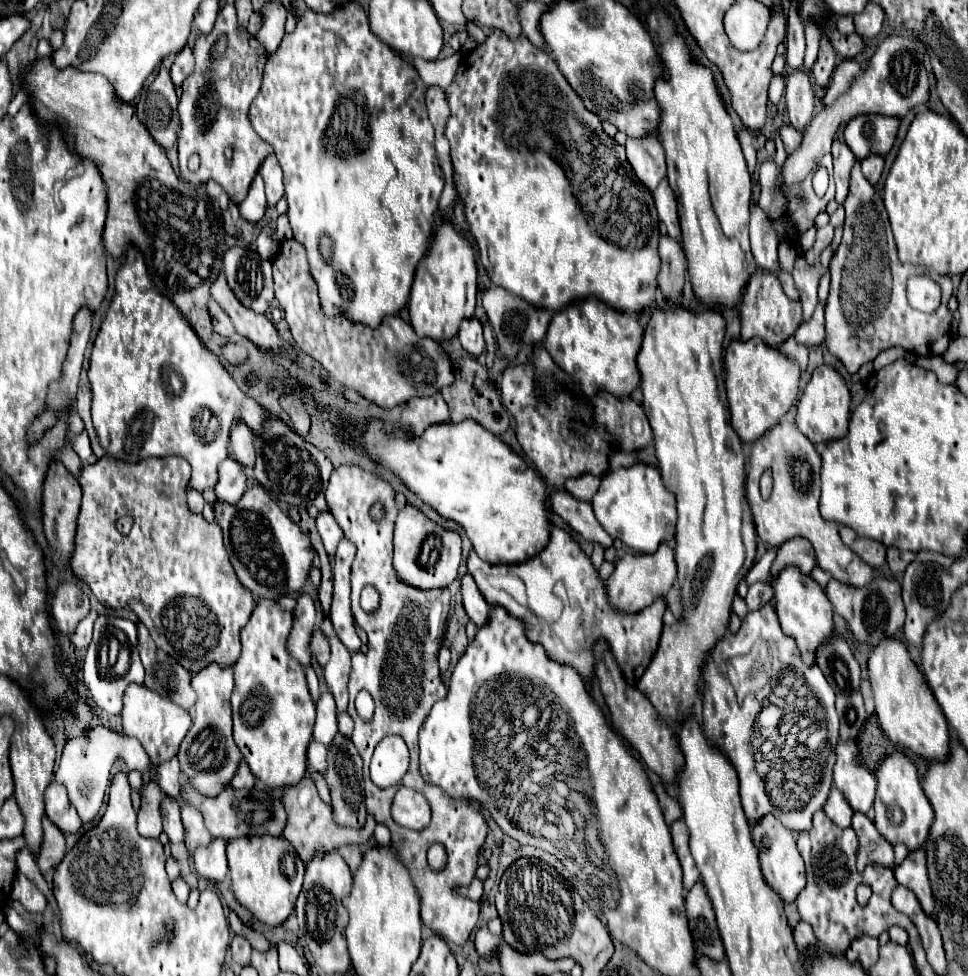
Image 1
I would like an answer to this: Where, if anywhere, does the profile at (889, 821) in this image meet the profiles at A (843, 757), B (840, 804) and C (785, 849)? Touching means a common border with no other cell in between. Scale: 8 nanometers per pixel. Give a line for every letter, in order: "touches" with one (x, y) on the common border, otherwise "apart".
A: touches (875, 790)
B: apart
C: apart

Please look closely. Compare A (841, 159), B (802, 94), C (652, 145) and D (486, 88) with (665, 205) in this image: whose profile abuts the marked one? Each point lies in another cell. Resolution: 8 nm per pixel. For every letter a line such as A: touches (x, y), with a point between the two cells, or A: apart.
A: apart
B: apart
C: touches (659, 184)
D: touches (655, 207)

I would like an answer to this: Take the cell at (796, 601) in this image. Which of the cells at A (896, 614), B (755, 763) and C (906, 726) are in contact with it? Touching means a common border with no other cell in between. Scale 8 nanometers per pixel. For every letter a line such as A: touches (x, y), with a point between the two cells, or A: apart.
A: touches (829, 600)
B: touches (790, 636)
C: apart

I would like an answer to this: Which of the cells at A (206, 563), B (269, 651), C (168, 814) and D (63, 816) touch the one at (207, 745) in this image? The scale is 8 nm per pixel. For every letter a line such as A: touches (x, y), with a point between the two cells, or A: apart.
A: touches (211, 664)
B: touches (231, 716)
C: apart
D: apart

